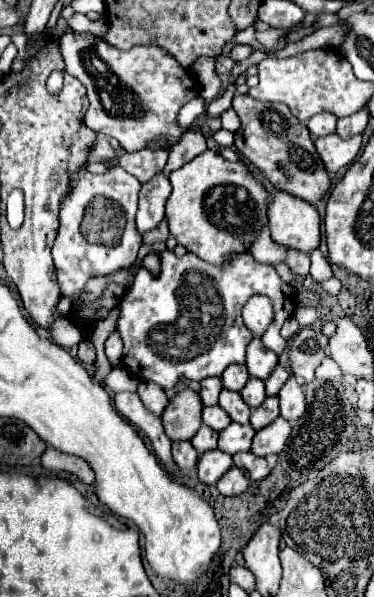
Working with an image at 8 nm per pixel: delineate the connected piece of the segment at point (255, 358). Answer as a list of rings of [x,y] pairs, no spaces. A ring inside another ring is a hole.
[[[258,337],[252,339],[252,343],[248,345],[248,351],[246,351],[248,373],[254,377],[260,377],[260,379],[266,379],[272,373],[276,363],[278,363],[278,355],[274,351],[266,349]]]

